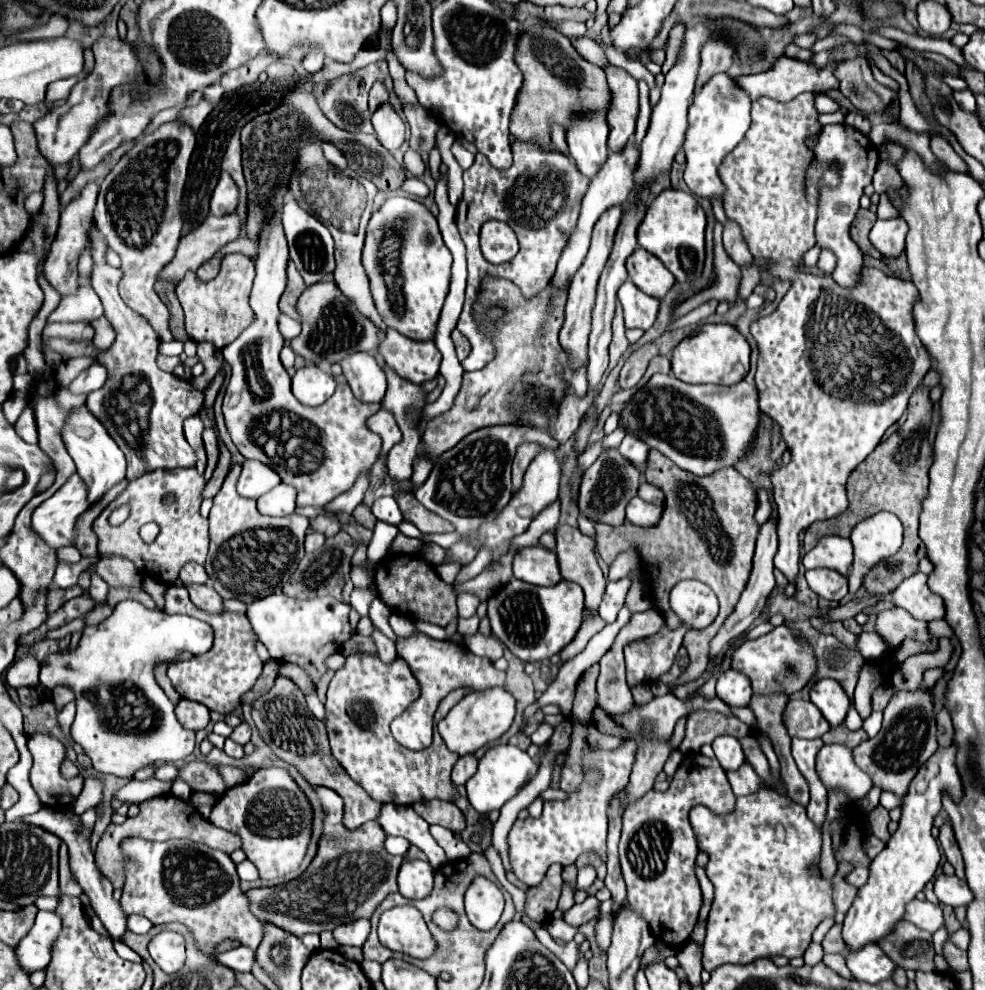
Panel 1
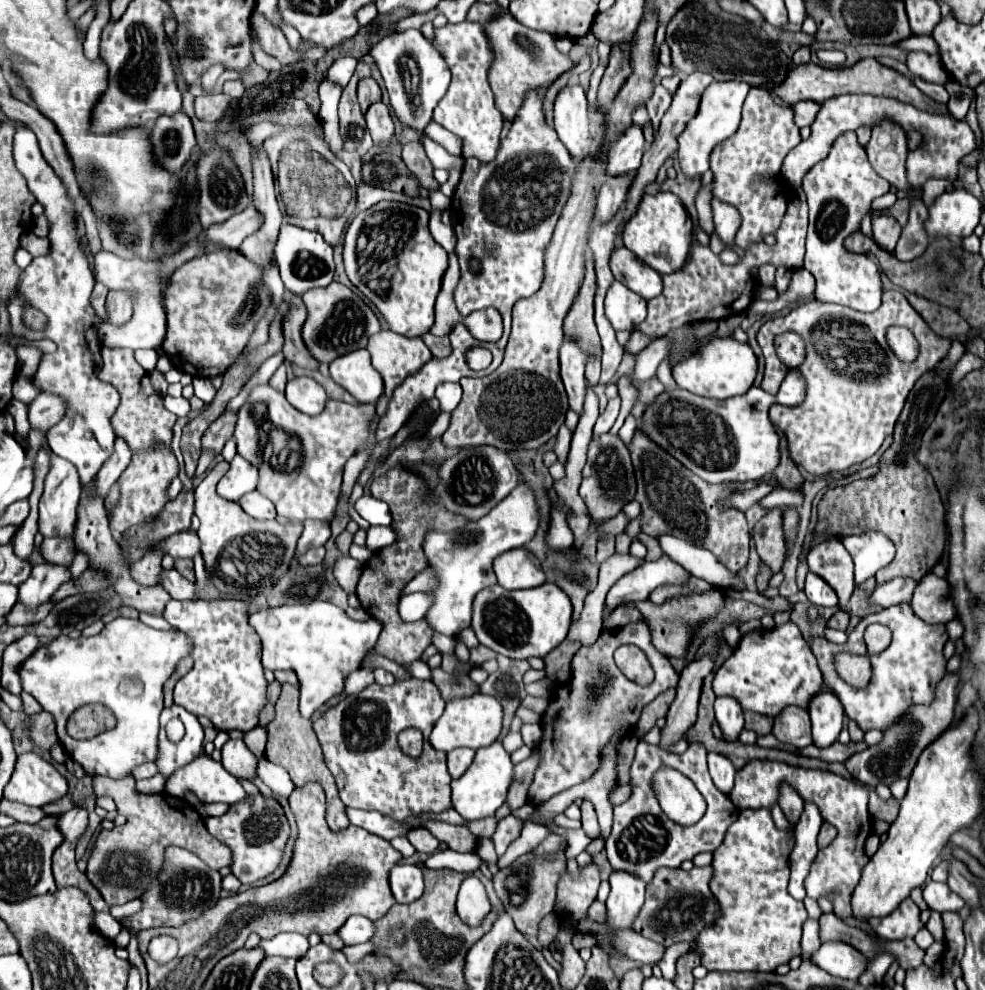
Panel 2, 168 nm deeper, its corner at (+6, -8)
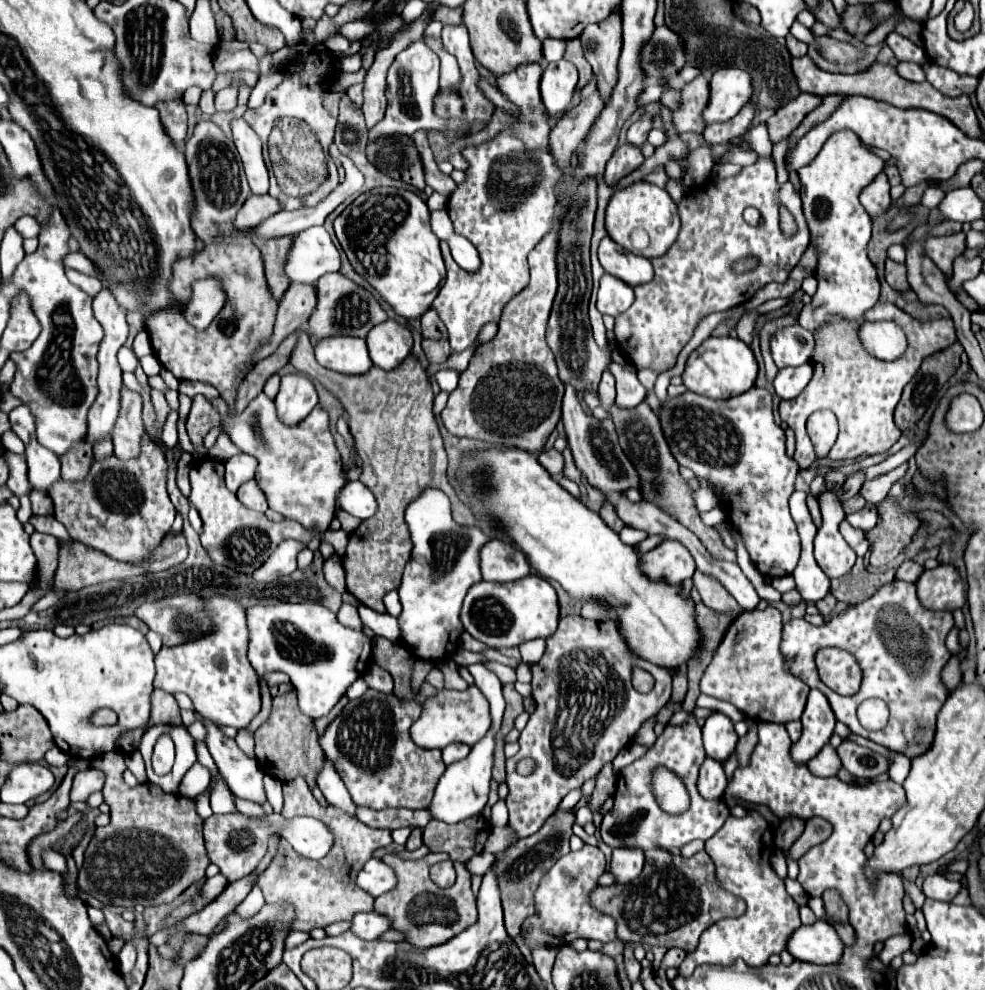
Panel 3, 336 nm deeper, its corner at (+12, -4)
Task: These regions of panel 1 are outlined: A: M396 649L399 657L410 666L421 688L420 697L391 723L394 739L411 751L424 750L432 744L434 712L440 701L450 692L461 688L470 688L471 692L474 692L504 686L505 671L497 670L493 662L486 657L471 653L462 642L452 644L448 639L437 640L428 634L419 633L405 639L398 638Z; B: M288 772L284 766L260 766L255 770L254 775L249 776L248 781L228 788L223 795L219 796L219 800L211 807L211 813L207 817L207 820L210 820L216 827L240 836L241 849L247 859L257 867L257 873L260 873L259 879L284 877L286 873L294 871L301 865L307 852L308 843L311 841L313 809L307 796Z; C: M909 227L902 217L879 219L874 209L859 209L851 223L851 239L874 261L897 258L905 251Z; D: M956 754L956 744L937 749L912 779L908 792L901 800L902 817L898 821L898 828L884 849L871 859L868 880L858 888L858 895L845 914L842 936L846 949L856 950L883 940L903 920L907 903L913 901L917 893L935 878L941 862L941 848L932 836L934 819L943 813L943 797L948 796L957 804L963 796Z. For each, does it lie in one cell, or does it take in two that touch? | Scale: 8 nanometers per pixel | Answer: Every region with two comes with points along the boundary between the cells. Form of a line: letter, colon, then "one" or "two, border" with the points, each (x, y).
A: one
B: one
C: two, border (877, 218), (871, 226), (868, 239), (882, 258)
D: one

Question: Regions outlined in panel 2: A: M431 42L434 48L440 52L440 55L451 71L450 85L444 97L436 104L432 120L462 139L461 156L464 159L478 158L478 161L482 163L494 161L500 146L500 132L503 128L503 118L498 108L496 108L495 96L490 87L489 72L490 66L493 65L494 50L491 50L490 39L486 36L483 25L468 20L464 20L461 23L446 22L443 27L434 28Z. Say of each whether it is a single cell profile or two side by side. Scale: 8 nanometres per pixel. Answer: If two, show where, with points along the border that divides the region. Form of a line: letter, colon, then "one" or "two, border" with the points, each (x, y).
A: one

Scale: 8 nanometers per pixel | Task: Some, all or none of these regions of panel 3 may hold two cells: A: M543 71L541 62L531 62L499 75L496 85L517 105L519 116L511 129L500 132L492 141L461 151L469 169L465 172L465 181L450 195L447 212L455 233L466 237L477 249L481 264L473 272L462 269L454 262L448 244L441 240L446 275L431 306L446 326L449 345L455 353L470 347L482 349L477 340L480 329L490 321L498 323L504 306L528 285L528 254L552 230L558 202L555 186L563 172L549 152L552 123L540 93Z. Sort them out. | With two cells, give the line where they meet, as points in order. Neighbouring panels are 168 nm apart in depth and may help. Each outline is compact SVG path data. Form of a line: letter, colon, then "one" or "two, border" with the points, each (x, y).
A: one

